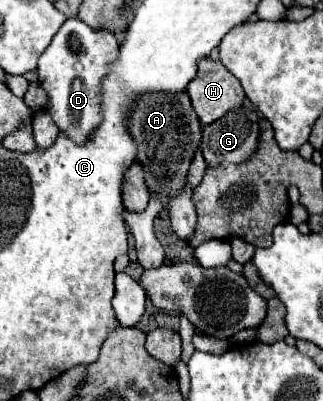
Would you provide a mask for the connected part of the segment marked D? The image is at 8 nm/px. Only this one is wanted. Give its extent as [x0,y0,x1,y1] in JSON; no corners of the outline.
[39,18,119,144]

